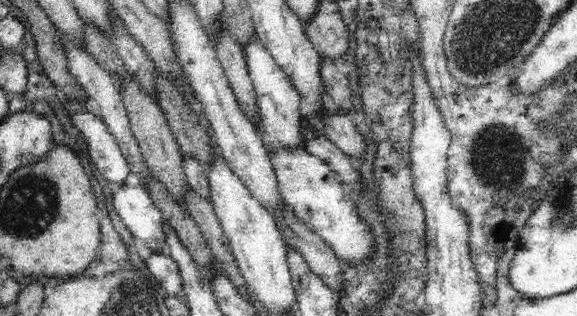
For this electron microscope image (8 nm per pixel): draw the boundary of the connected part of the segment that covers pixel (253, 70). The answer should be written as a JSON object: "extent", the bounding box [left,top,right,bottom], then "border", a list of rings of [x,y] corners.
{"extent":[241,36,305,153],"border":[[[258,36],[241,47],[246,56],[248,74],[256,92],[260,115],[263,118],[263,131],[259,132],[264,148],[268,153],[276,153],[278,150],[305,149],[305,135],[302,131],[302,114],[299,111],[300,98],[290,79],[276,64],[273,56],[266,50]]]}

